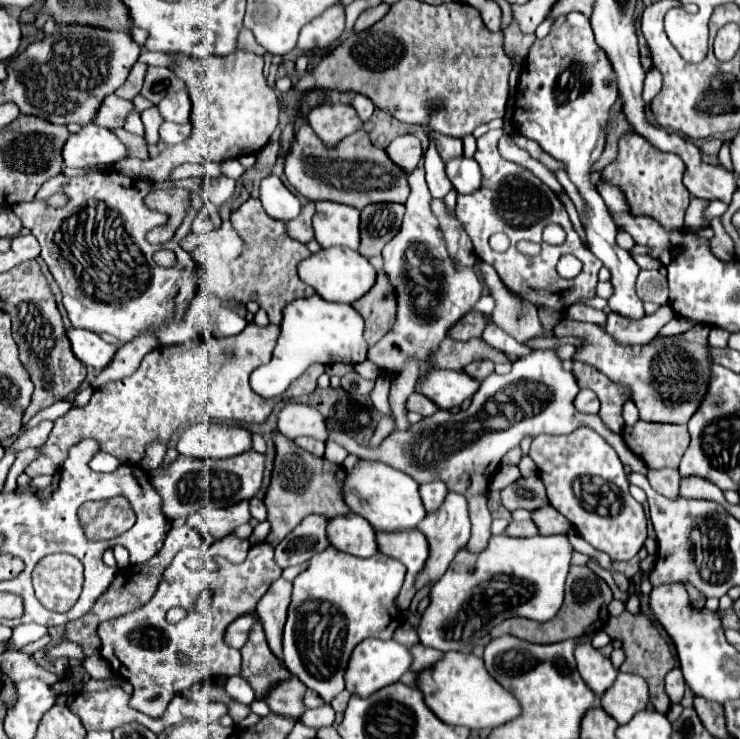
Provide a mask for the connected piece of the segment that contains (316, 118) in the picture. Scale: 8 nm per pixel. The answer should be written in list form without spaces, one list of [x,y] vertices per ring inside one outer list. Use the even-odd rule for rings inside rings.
[[[328,103],[314,107],[308,113],[308,121],[326,147],[336,145],[346,135],[350,135],[354,131],[354,121],[356,129],[362,127],[362,121],[348,103]]]

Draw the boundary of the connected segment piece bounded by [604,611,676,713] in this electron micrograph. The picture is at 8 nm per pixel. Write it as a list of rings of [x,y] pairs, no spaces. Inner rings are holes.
[[[624,611],[622,615],[618,617],[610,617],[604,631],[610,635],[610,637],[616,637],[622,641],[622,649],[626,653],[626,661],[622,663],[620,671],[622,673],[634,673],[634,675],[640,675],[646,683],[648,683],[648,689],[650,689],[650,703],[656,707],[658,713],[666,713],[668,707],[670,707],[670,699],[664,691],[664,677],[670,669],[674,669],[676,665],[676,659],[674,659],[674,653],[670,649],[670,643],[664,639],[664,635],[658,631],[658,627],[644,615],[644,613],[628,613]]]

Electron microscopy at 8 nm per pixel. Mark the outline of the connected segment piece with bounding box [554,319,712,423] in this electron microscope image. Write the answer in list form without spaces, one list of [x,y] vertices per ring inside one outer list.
[[[562,319],[554,335],[558,337],[576,337],[582,341],[580,347],[576,347],[574,361],[582,361],[594,369],[600,369],[610,381],[624,385],[638,407],[638,415],[642,421],[656,421],[656,423],[688,423],[690,417],[698,411],[698,405],[702,403],[702,397],[706,397],[706,387],[710,383],[710,367],[712,367],[712,357],[710,357],[710,345],[708,345],[708,325],[698,323],[694,329],[674,335],[674,337],[660,337],[656,335],[644,345],[632,347],[632,345],[622,345],[618,343],[606,329],[604,325],[596,323],[578,323],[570,319]]]

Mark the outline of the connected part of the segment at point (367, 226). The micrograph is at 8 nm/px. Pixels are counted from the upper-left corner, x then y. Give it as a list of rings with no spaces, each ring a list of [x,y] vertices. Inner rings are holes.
[[[374,203],[362,209],[360,215],[360,235],[362,245],[360,255],[372,257],[380,255],[382,247],[398,233],[402,225],[404,205],[400,203]]]

